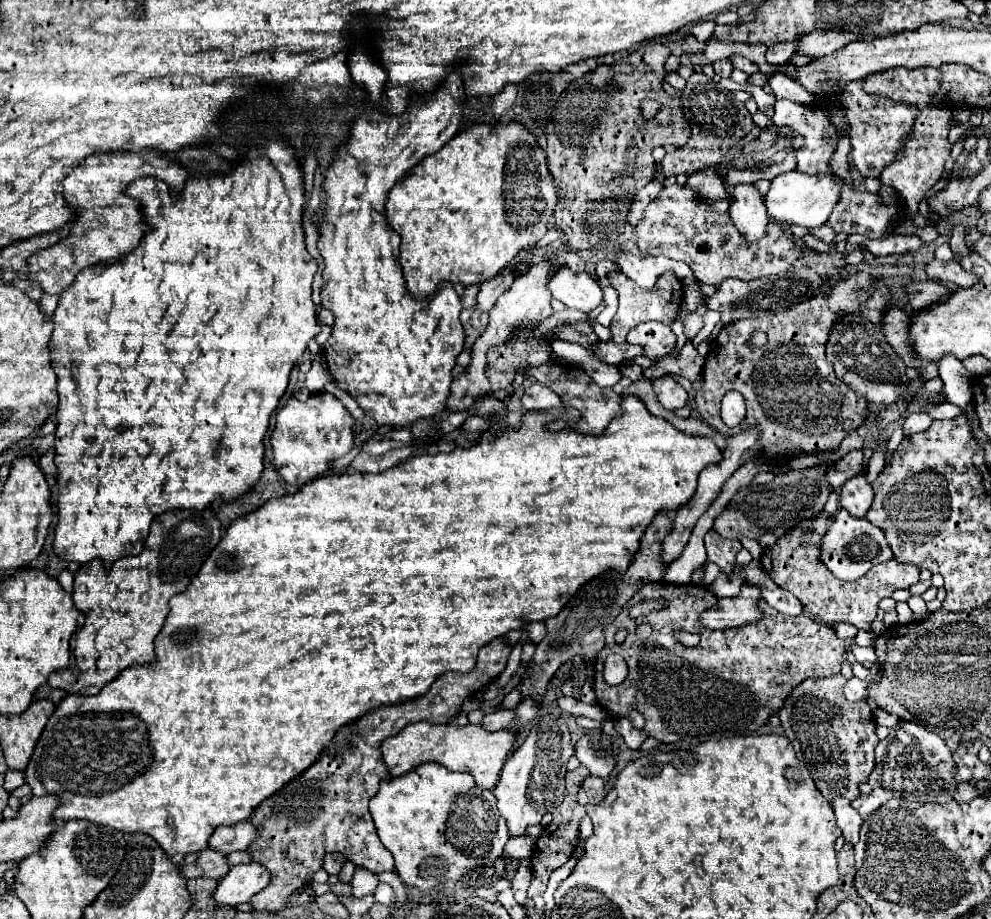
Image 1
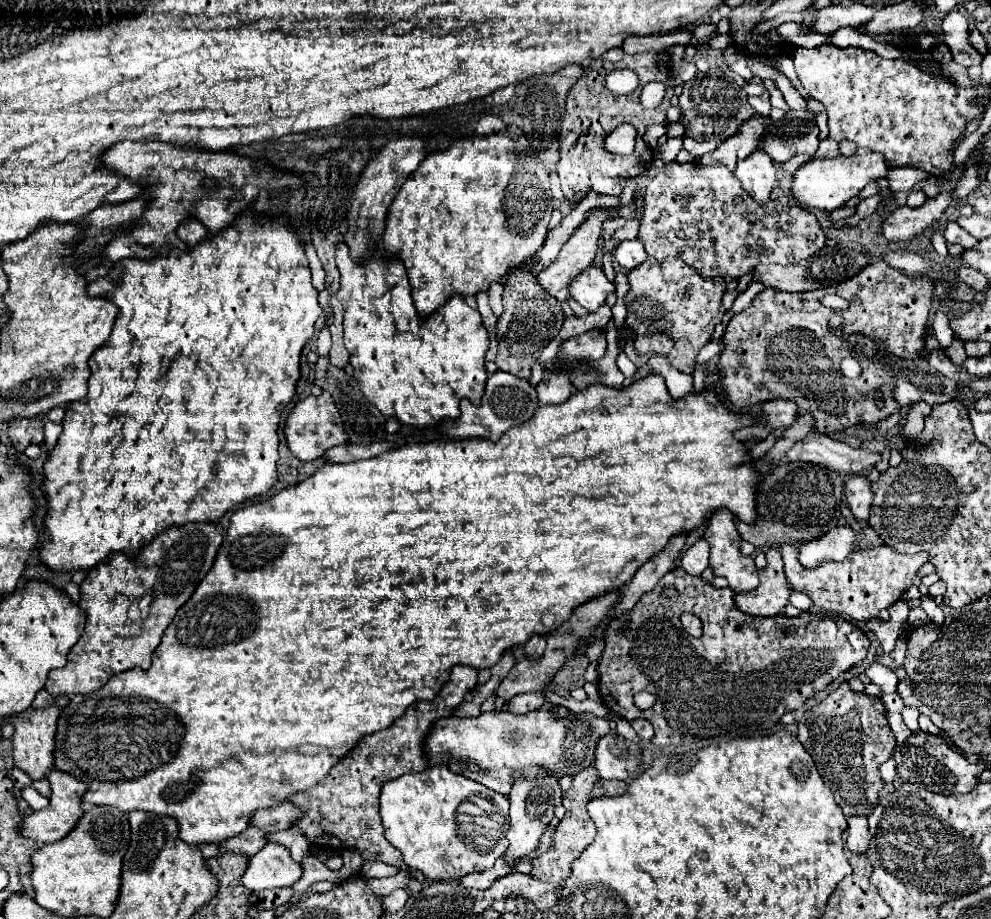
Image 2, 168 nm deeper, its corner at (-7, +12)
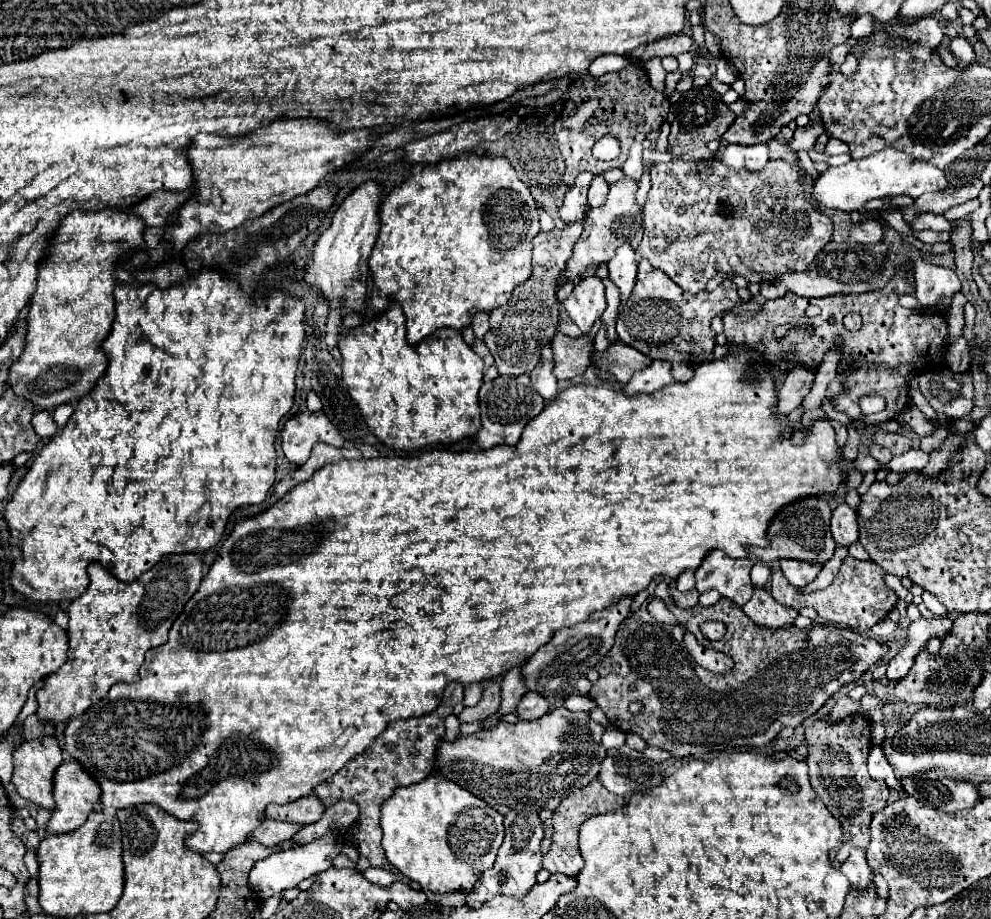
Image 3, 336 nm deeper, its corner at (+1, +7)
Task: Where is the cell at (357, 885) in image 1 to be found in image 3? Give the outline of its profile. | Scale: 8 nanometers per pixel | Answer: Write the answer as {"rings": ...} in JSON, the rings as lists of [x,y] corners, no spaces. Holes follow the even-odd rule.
{"rings":[[[373,867],[363,871],[363,877],[371,883],[377,883],[377,885],[391,885],[391,883],[397,881],[397,877],[393,873],[389,873],[385,869],[373,869]]]}

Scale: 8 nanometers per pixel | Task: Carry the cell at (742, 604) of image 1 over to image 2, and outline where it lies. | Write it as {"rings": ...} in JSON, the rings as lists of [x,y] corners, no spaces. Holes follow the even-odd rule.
{"rings":[[[773,546],[767,552],[767,568],[759,570],[761,584],[753,592],[737,594],[735,604],[749,616],[781,616],[789,604],[791,588],[783,574],[783,560]]]}

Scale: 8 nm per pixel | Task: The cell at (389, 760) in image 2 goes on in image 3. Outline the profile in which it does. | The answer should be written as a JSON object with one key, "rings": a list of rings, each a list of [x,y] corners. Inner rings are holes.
{"rings":[[[451,681],[441,699],[441,707],[433,713],[411,717],[411,719],[399,719],[387,725],[385,733],[379,735],[369,749],[365,749],[361,755],[356,756],[340,769],[329,781],[317,785],[313,789],[313,795],[325,805],[331,807],[337,801],[355,801],[359,805],[359,817],[353,823],[355,829],[355,847],[359,851],[359,857],[369,859],[371,867],[381,867],[397,875],[397,869],[387,861],[383,847],[381,847],[381,827],[379,827],[379,805],[391,797],[391,793],[401,785],[411,785],[423,781],[435,765],[435,747],[439,739],[445,733],[443,717],[447,713],[453,713],[453,707],[463,701],[463,685],[459,681]],[[449,705],[449,711],[447,707]]]}

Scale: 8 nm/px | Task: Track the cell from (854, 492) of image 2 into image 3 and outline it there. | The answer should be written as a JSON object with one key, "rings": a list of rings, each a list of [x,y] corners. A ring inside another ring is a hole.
{"rings":[[[841,503],[833,511],[833,517],[831,517],[831,535],[843,547],[849,547],[853,541],[857,541],[857,537],[859,537],[857,511],[853,507],[849,507],[847,503]]]}

